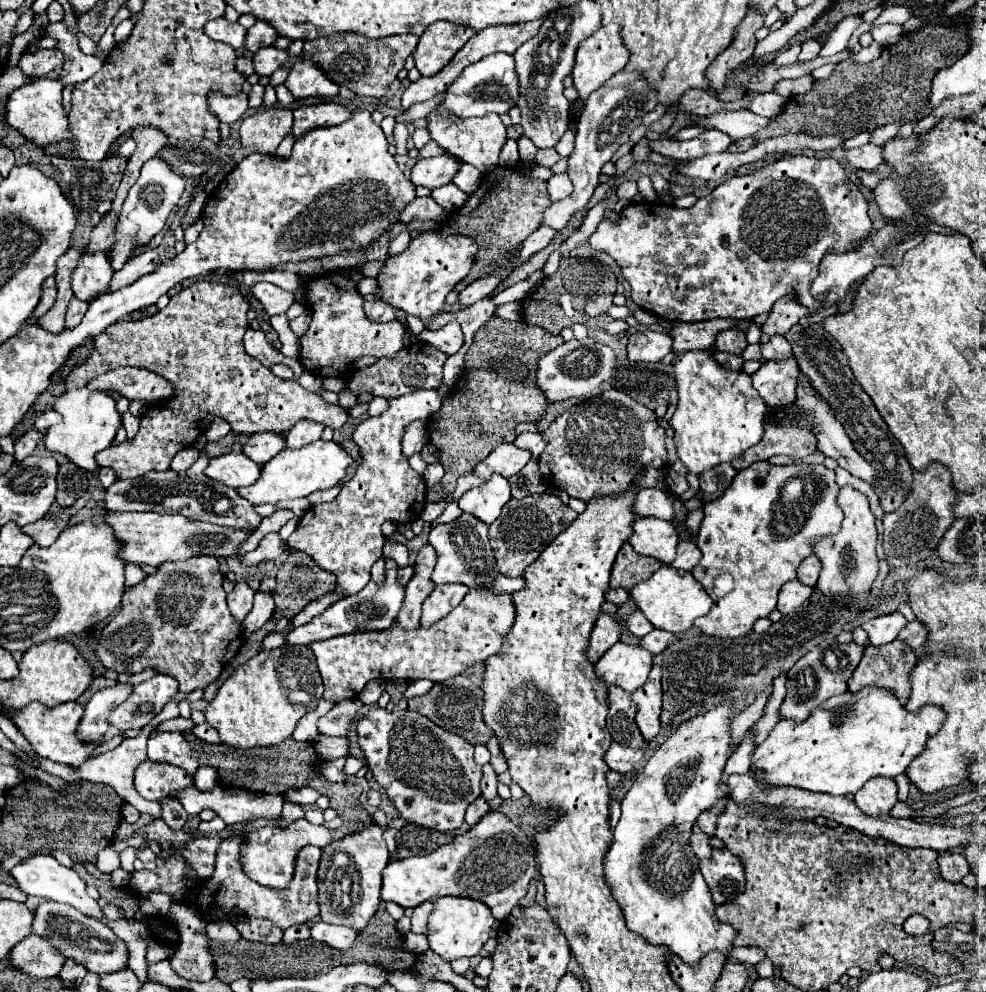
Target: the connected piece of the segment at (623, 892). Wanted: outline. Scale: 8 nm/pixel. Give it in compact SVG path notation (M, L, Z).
M724 701L716 705L714 709L706 711L704 715L688 719L688 723L682 723L674 735L670 735L660 749L648 759L644 771L636 775L632 787L622 799L622 817L618 825L614 827L614 839L608 847L608 853L604 857L604 875L608 879L608 885L612 887L612 893L616 895L616 901L620 903L628 929L644 935L650 943L666 945L672 953L676 953L680 959L684 959L688 965L700 963L700 959L710 951L720 951L728 955L734 947L732 939L736 939L736 929L728 923L720 923L716 919L716 905L712 903L712 895L708 891L708 885L704 883L704 877L696 871L692 877L692 883L684 891L678 889L678 859L688 855L690 861L692 849L688 847L688 837L692 835L692 827L698 819L698 815L712 807L716 801L724 799L728 795L728 785L720 783L722 771L726 761L732 755L732 723L736 719L736 703Z

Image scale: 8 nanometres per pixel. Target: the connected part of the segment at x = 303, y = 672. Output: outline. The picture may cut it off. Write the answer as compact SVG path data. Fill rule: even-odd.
M282 645L272 651L260 651L238 667L224 681L216 699L208 703L206 721L232 747L278 745L294 733L298 719L318 705L322 691L322 679L310 647Z

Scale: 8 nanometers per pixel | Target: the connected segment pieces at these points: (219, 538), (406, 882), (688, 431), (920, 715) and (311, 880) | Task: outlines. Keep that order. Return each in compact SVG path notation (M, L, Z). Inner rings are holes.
M110 513L108 523L114 529L114 535L126 543L120 557L128 563L152 565L158 567L164 561L180 561L194 555L212 555L212 557L236 557L240 545L248 541L250 535L242 531L228 531L228 527L216 527L208 521L192 521L184 515L162 515L162 513Z
M490 811L480 819L480 823L476 827L472 827L464 835L458 835L454 839L454 843L438 847L430 855L396 859L396 861L388 863L388 867L384 869L382 875L384 875L382 901L392 901L392 903L398 903L400 907L418 907L420 903L434 899L434 897L464 895L464 897L484 901L492 909L492 915L496 915L496 919L502 921L518 905L518 901L528 893L528 885L536 875L536 849L520 825L512 823L500 811Z
M686 351L684 355L678 355L678 359L674 361L674 375L678 387L678 409L670 419L670 425L674 429L678 457L688 467L688 473L700 475L718 463L732 463L734 459L740 459L744 451L760 443L764 435L764 415L768 407L764 399L760 399L758 391L752 387L750 375L724 371L712 359L710 351Z
M864 687L860 693L842 693L824 701L812 715L800 723L778 721L768 739L752 753L752 763L762 775L754 775L764 785L792 785L808 791L820 791L830 795L856 793L872 777L896 777L906 771L914 757L924 751L924 743L944 723L944 711L936 705L924 705L918 713L908 711L900 699L882 687Z
M162 819L142 827L136 833L140 833L144 838L144 843L149 844L149 839L156 839L160 843L170 841L174 847L174 853L164 859L164 863L154 869L154 871L136 871L132 873L130 887L134 891L160 891L168 893L178 905L186 905L186 901L194 903L204 917L210 919L268 919L280 929L288 929L290 925L296 923L306 923L318 915L318 901L316 901L316 871L318 871L318 861L322 855L322 849L318 847L302 847L296 855L296 869L290 885L286 889L272 889L258 885L244 875L244 869L240 867L240 849L248 843L246 835L234 835L226 837L220 841L218 851L216 851L216 869L214 875L208 879L200 879L194 867L178 853L180 847L188 845L190 841L196 841L198 835L190 831L174 831L170 829Z

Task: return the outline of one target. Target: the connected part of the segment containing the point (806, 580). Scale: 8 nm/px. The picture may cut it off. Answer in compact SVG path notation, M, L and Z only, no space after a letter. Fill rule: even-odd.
M810 555L810 559L804 559L802 565L798 567L798 579L804 583L804 585L810 585L814 587L816 581L818 581L818 575L820 575L820 559L816 559L816 555Z

